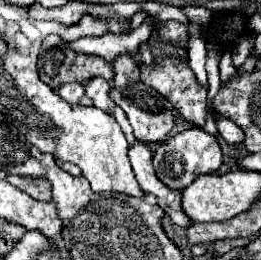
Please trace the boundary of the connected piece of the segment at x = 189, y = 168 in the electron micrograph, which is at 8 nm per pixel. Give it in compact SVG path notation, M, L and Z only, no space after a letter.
M192 127L186 129L178 135L174 135L172 139L168 139L166 143L160 143L158 149L154 151L154 171L158 175L158 179L168 185L170 189L182 191L184 187L188 187L200 173L214 173L218 171L218 167L222 165L222 149L218 145L218 139L210 133L206 133L200 127Z

